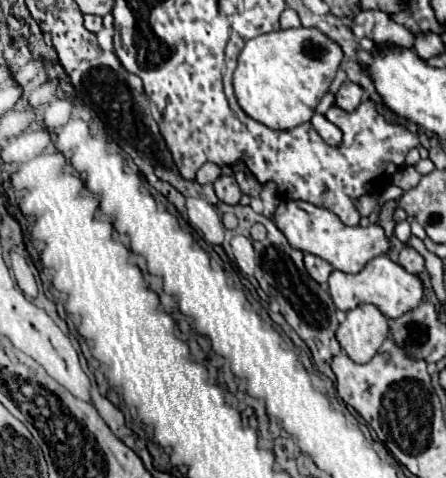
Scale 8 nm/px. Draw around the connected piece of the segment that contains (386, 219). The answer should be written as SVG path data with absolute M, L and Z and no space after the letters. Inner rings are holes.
M388 201L388 203L380 209L380 225L384 227L384 231L386 231L388 237L392 237L392 233L394 233L394 225L396 225L394 219L392 219L394 209L396 209L396 201Z

